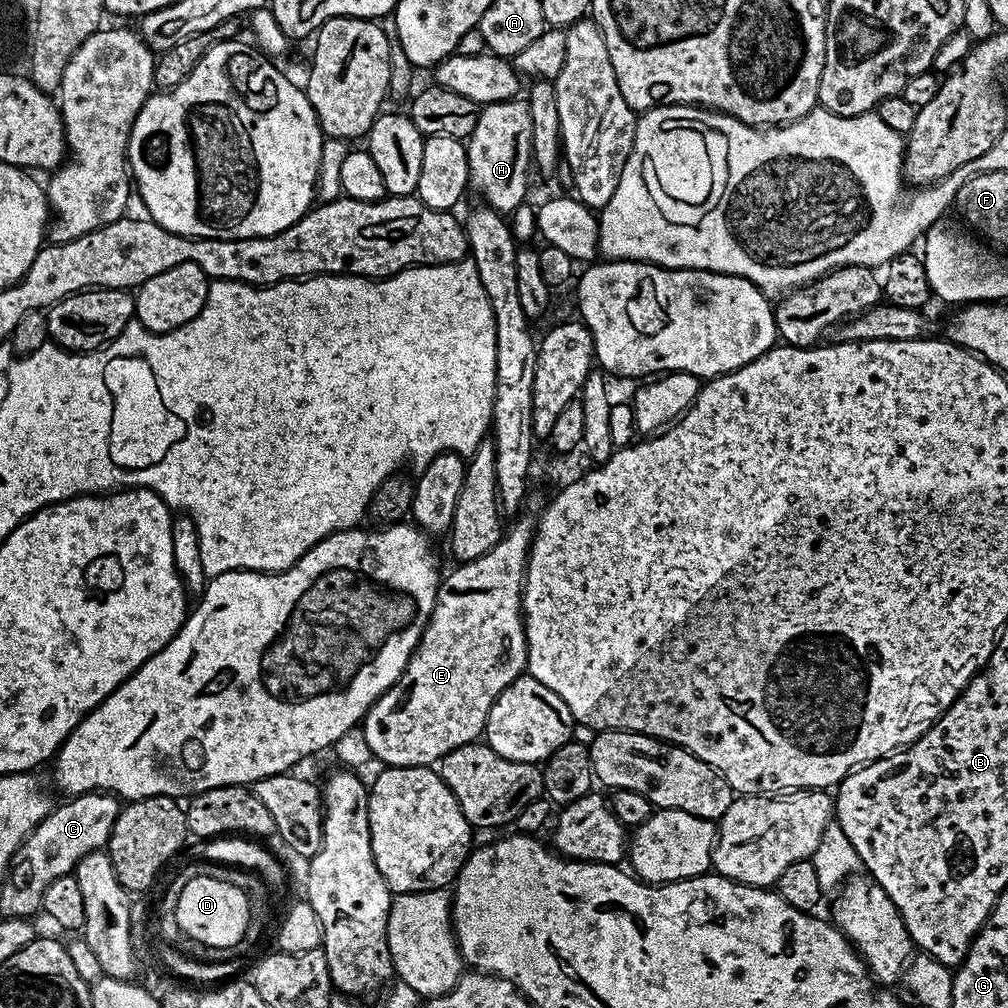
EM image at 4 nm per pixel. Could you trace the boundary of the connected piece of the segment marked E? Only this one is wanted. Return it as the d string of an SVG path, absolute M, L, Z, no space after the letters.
M527 514L511 521L512 529L501 535L498 546L482 558L468 558L455 565L448 577L439 581L434 610L424 627L422 638L406 662L406 670L370 706L362 721L366 742L373 757L387 767L432 766L450 750L479 741L482 725L488 720L490 706L525 671L528 643L524 637L522 597L528 550L534 535L533 517Z

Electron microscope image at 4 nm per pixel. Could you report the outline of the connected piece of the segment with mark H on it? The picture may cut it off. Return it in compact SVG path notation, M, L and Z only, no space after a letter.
M517 98L515 100L503 100L502 102L494 102L493 104L483 105L479 109L480 117L474 126L471 136L467 137L466 147L468 149L468 179L470 181L471 191L477 192L481 196L483 203L489 208L493 208L496 212L501 214L511 214L520 204L525 203L528 192L528 168L530 172L530 165L532 164L532 135L530 134L530 110L528 109L528 101L524 98Z

